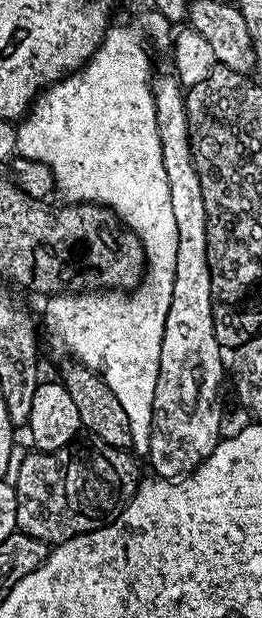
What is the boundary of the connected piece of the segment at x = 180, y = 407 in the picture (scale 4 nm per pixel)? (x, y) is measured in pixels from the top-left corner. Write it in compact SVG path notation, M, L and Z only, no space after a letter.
M168 70L152 81L154 106L152 111L158 122L158 142L162 150L162 166L166 170L166 182L170 182L170 204L174 206L174 220L178 222L178 257L174 274L174 287L166 326L163 327L162 351L159 359L158 383L151 402L150 446L147 461L159 479L179 479L189 475L216 449L222 433L222 408L218 402L220 384L226 378L226 362L213 324L213 283L210 282L208 247L206 246L206 202L202 198L202 182L194 162L190 146L190 130L186 118L186 95L179 76Z

